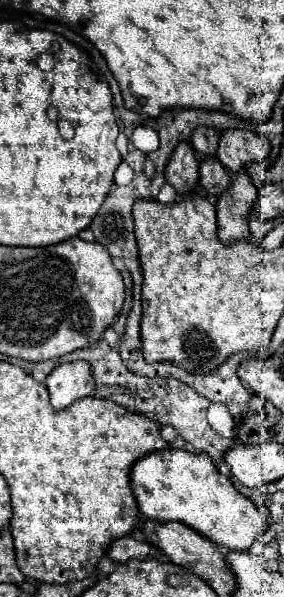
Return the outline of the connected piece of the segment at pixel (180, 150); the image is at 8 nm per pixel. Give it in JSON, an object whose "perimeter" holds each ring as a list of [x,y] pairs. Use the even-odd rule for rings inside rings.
{"perimeter":[[[180,141],[172,151],[166,163],[166,179],[180,195],[186,195],[198,189],[196,151],[188,141]]]}

